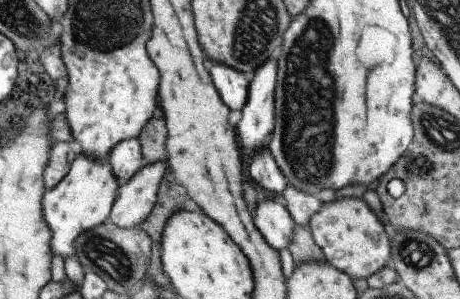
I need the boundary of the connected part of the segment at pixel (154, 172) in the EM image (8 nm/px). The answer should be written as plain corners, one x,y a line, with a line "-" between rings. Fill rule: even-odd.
165,161
145,163
126,185
118,187
110,221
117,227
138,227
153,211
159,186
168,168

